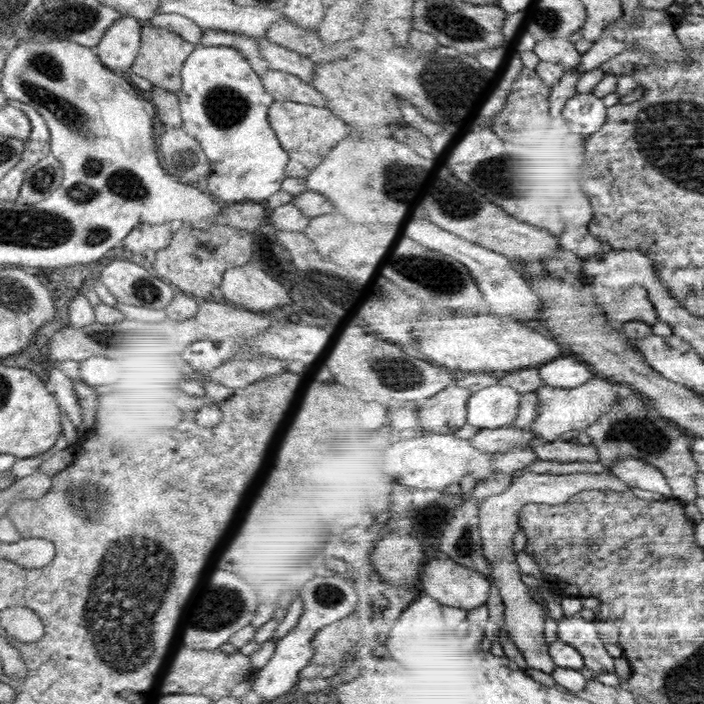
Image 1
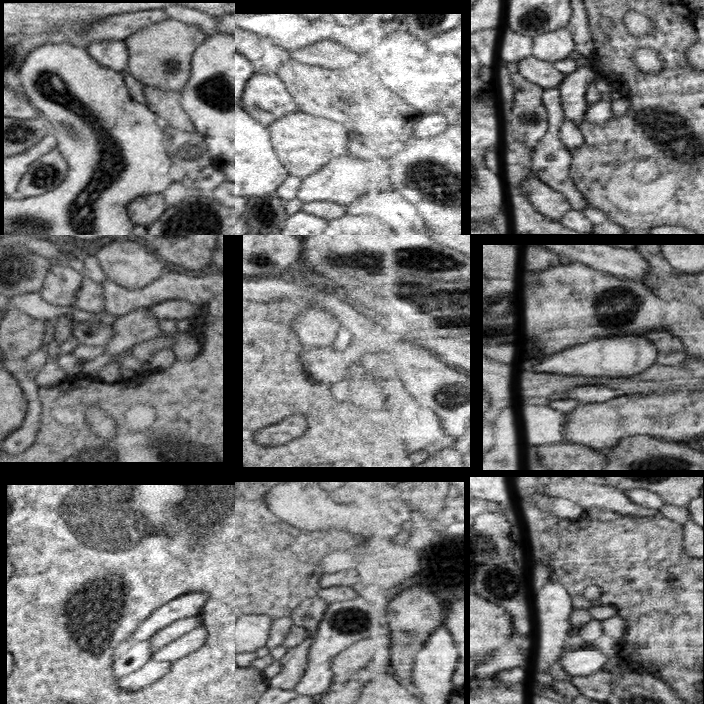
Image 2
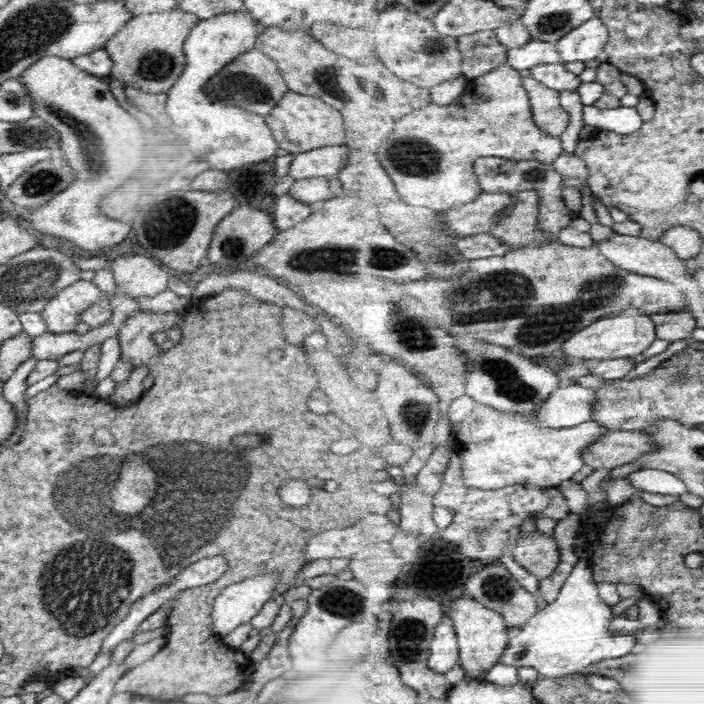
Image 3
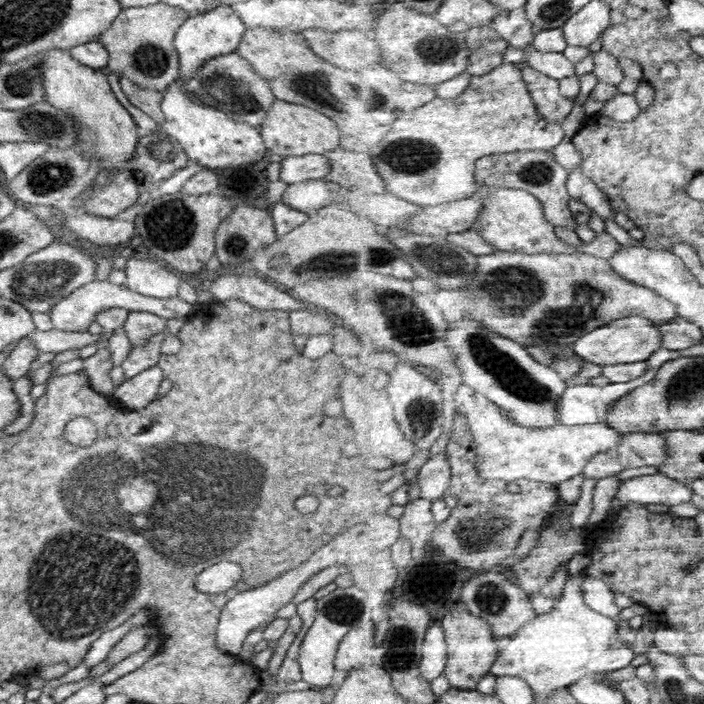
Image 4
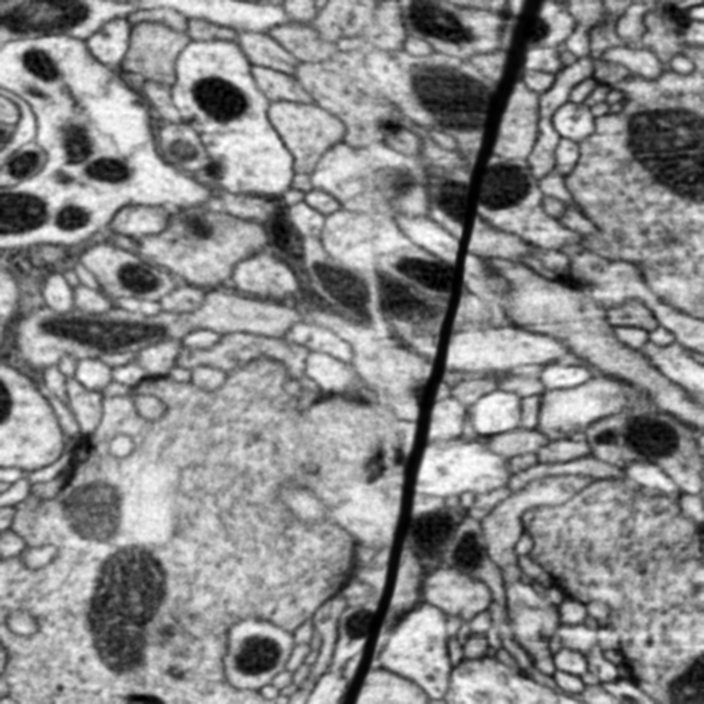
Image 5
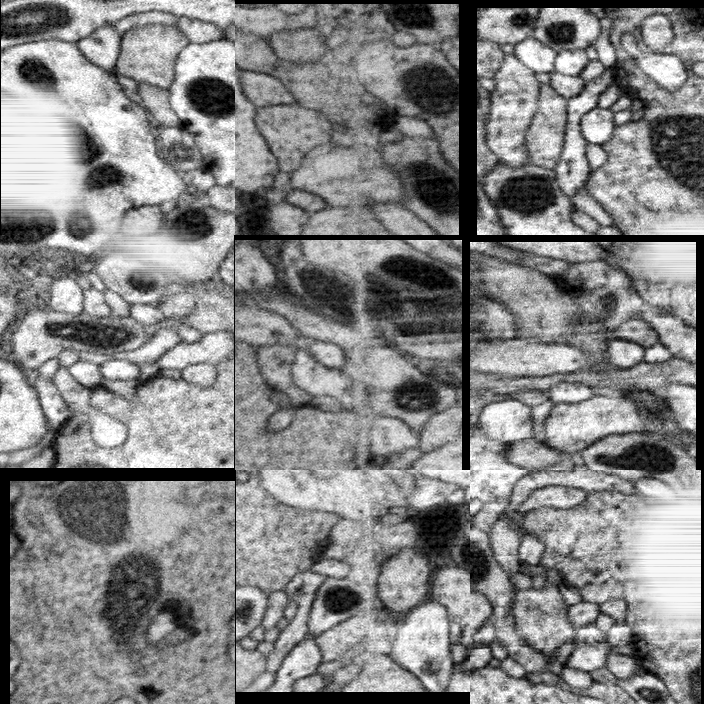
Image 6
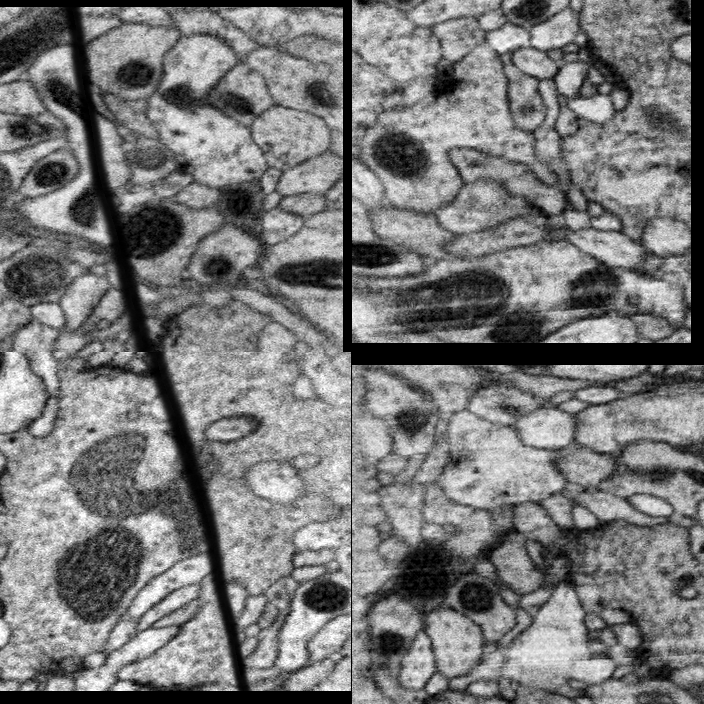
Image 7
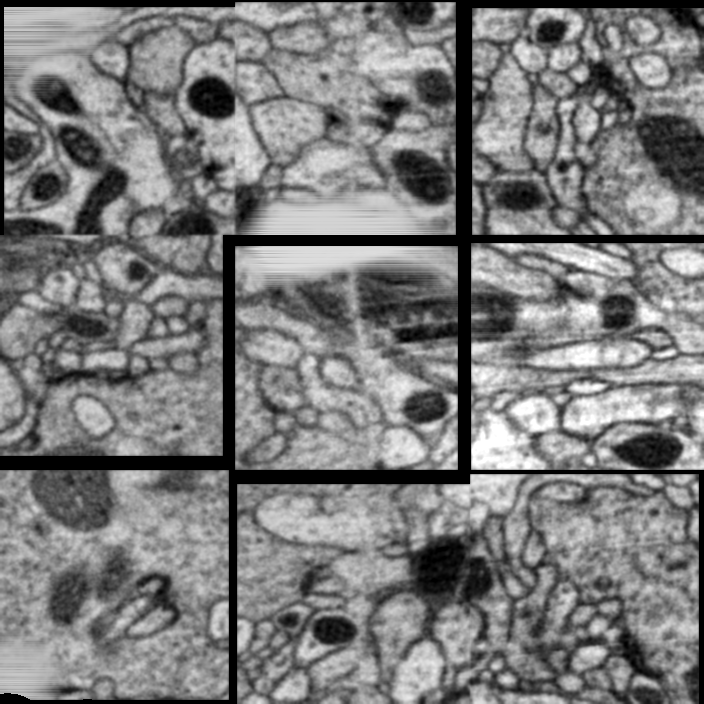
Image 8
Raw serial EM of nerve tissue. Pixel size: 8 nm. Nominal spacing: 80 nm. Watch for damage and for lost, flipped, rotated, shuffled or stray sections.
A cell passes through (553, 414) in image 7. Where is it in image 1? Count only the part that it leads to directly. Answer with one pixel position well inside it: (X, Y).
(495, 408)

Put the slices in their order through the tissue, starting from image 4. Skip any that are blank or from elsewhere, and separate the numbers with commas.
4, 3, 7, 2, 8, 6, 5, 1

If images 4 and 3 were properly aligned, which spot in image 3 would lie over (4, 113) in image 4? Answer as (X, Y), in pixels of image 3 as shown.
(3, 122)

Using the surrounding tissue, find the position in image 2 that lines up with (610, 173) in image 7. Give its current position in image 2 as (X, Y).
(616, 181)

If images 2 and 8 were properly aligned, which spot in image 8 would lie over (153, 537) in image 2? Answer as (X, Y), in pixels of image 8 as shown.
(126, 517)

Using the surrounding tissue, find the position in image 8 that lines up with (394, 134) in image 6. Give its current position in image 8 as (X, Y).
(393, 132)

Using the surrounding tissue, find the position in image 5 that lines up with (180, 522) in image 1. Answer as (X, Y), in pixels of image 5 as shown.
(171, 528)

